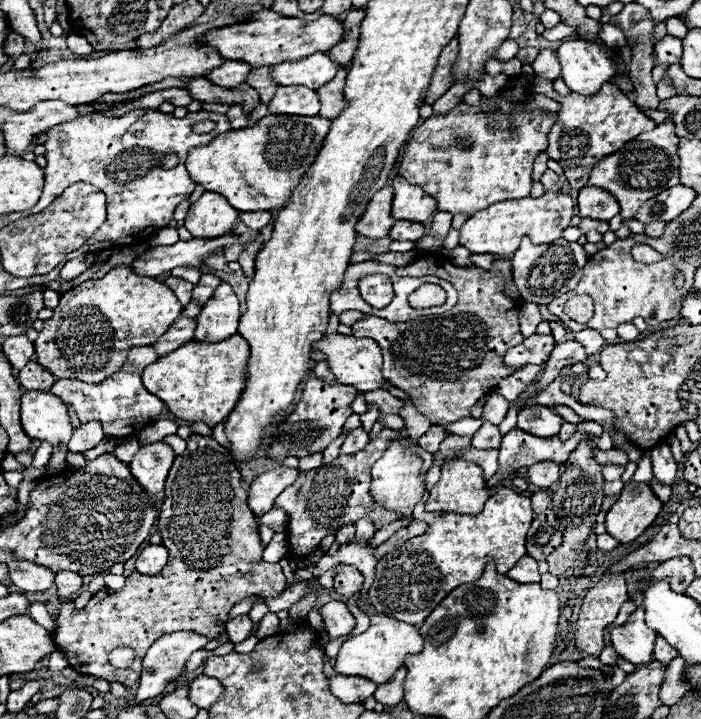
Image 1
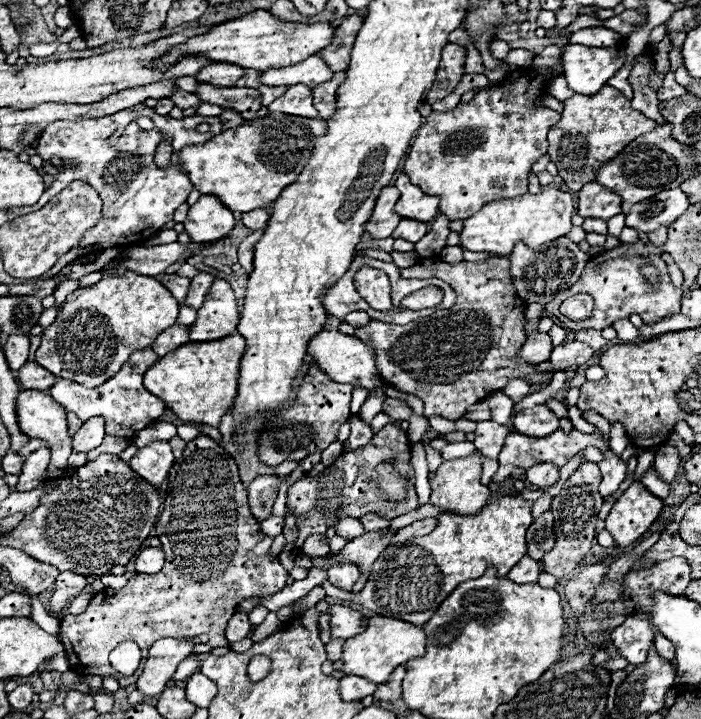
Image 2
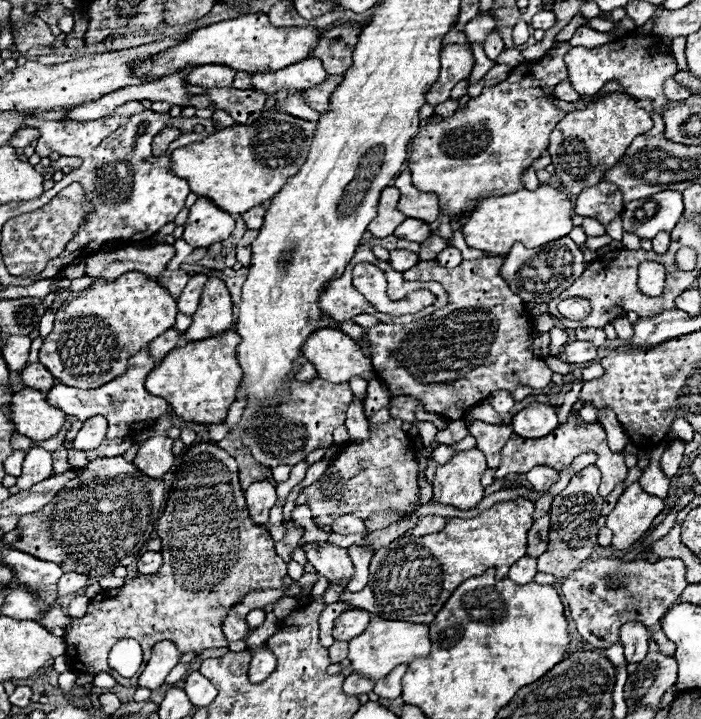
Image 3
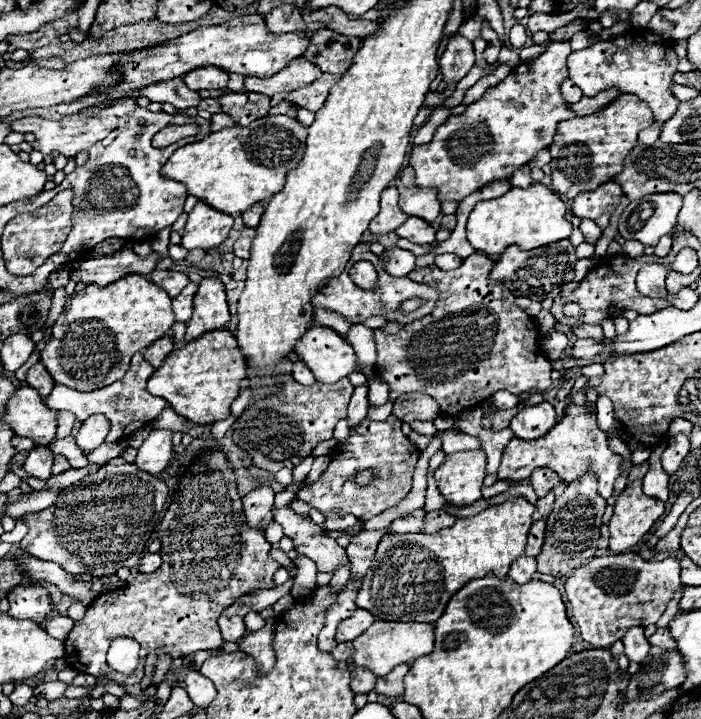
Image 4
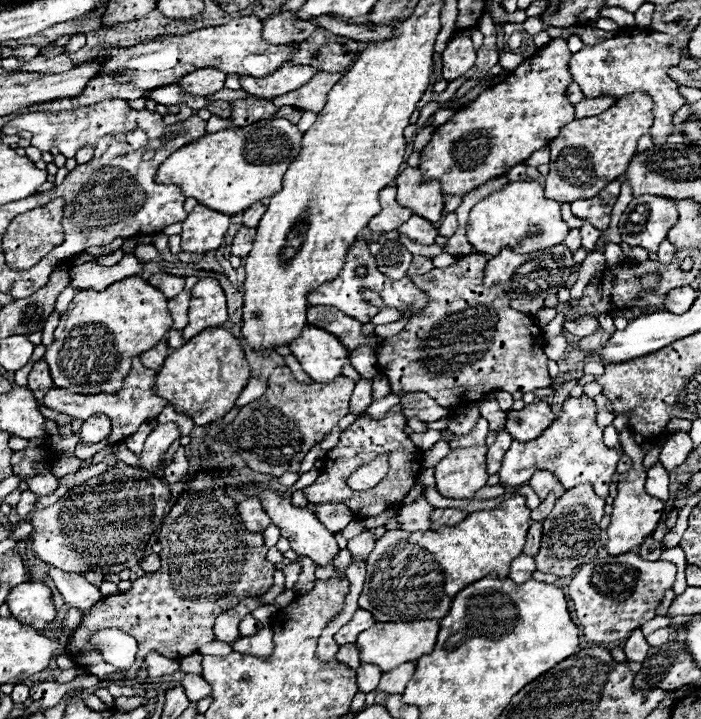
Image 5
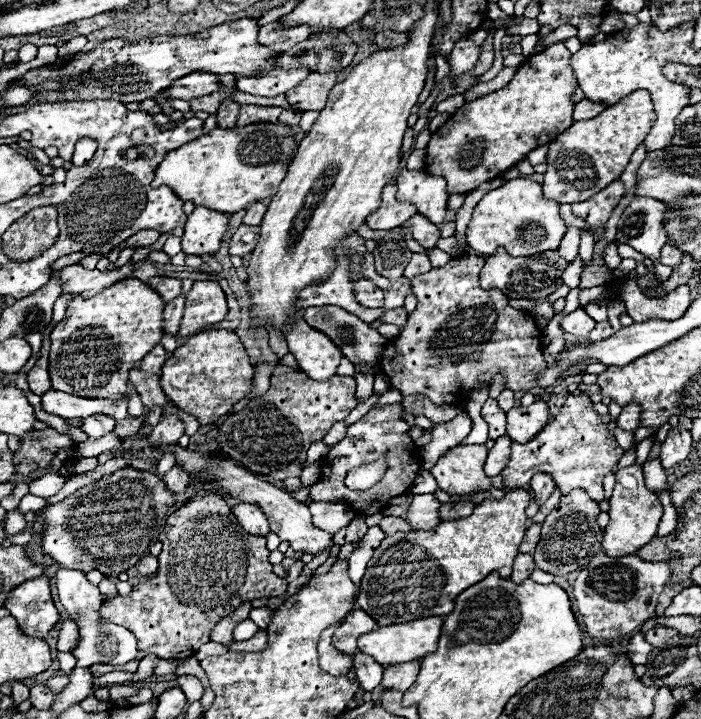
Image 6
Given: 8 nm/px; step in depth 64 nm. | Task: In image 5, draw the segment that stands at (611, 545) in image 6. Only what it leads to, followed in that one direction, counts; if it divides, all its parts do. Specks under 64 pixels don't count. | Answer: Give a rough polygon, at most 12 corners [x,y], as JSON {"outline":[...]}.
{"outline":[[620,432],[634,464],[618,478],[606,550],[640,546],[654,532],[664,502],[644,492],[642,446]]}

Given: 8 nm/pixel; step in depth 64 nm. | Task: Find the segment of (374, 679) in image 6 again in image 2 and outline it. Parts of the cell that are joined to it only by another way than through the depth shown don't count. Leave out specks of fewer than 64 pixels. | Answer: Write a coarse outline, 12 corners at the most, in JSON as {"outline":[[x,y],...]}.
{"outline":[[342,676],[338,694],[344,702],[372,696],[376,684],[360,676]]}

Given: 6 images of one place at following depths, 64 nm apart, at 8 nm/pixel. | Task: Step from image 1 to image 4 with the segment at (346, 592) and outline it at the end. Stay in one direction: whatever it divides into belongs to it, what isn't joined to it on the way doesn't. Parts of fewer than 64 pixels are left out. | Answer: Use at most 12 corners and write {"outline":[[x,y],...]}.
{"outline":[[290,508],[274,522],[294,540],[294,550],[334,574],[348,564],[346,550],[310,518]]}

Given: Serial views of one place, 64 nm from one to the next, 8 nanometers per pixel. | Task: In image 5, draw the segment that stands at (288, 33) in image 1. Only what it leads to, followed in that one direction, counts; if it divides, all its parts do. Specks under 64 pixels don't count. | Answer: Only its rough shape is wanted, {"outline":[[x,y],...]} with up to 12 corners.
{"outline":[[242,16],[110,48],[100,76],[50,110],[136,100],[216,68],[264,78],[296,54]]}

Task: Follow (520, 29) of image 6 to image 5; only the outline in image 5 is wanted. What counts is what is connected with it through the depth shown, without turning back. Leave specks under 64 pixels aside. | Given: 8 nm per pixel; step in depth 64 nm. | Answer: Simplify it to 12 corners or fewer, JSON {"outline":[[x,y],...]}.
{"outline":[[532,16],[524,22],[526,34],[546,30],[542,16]]}

